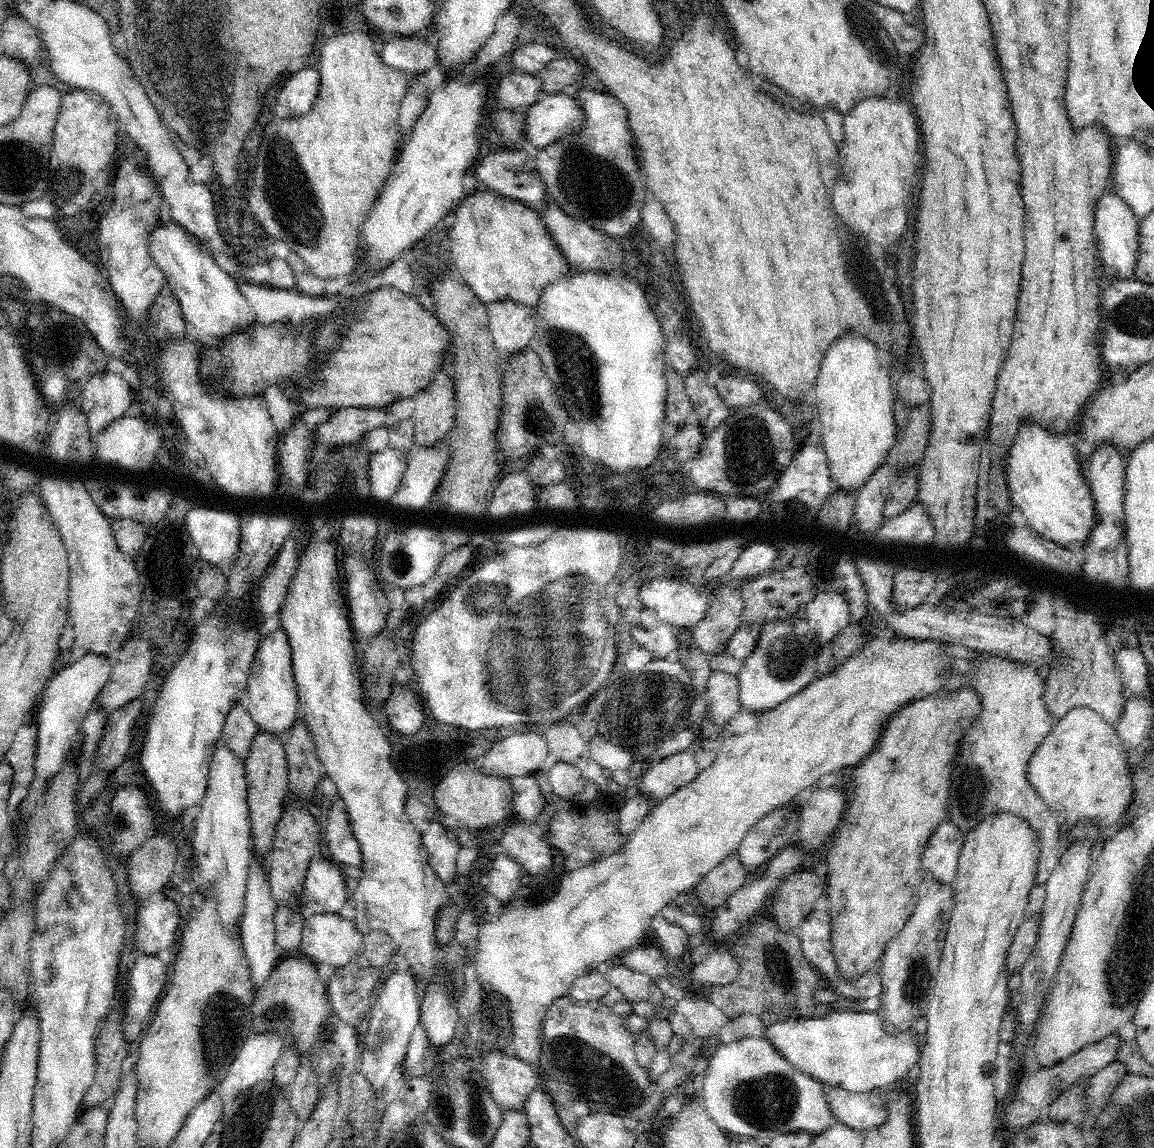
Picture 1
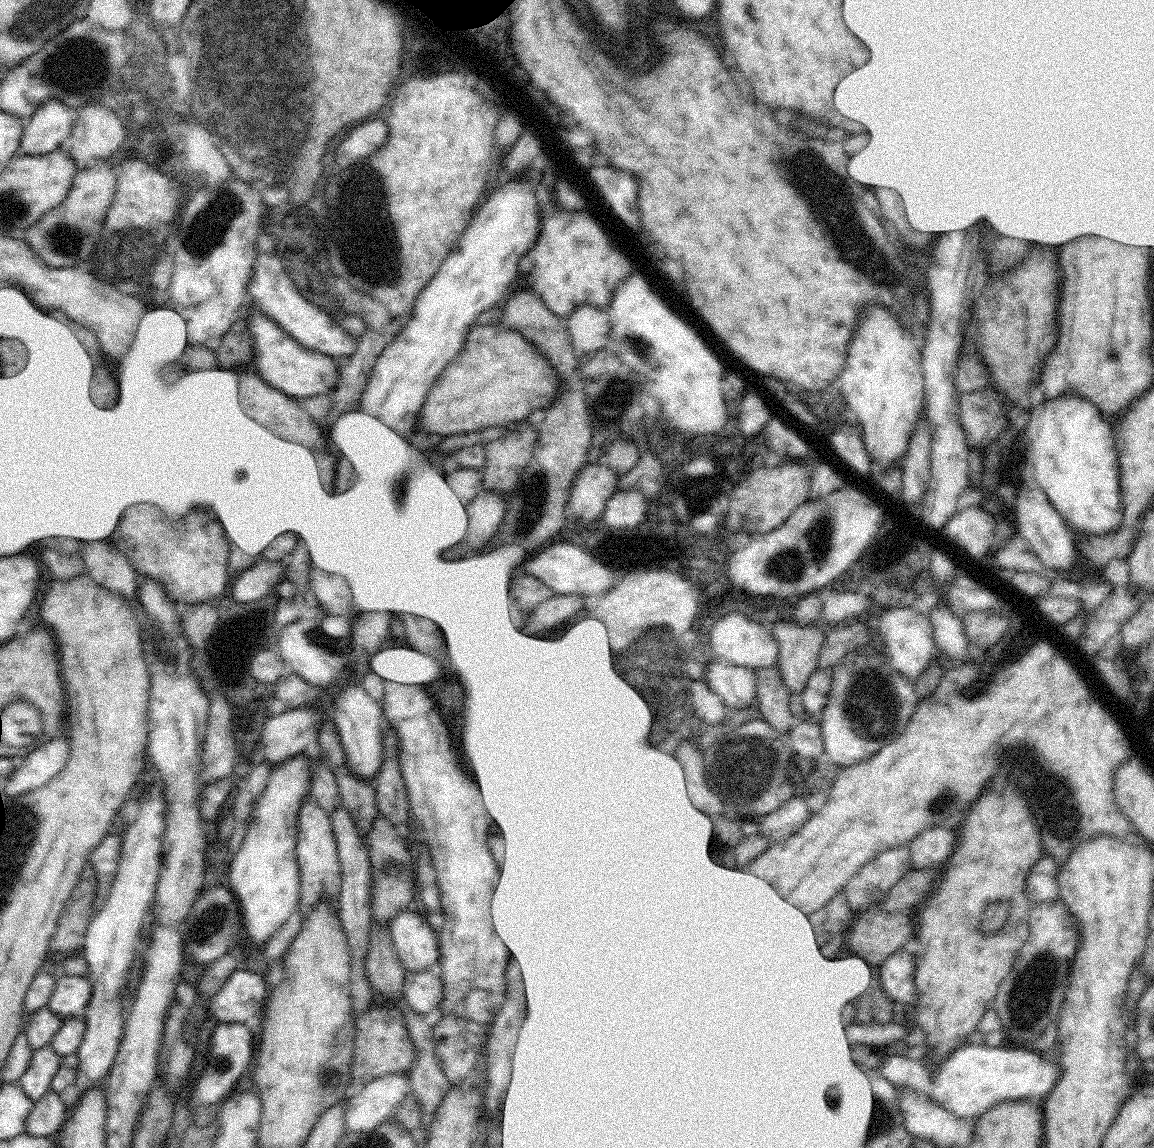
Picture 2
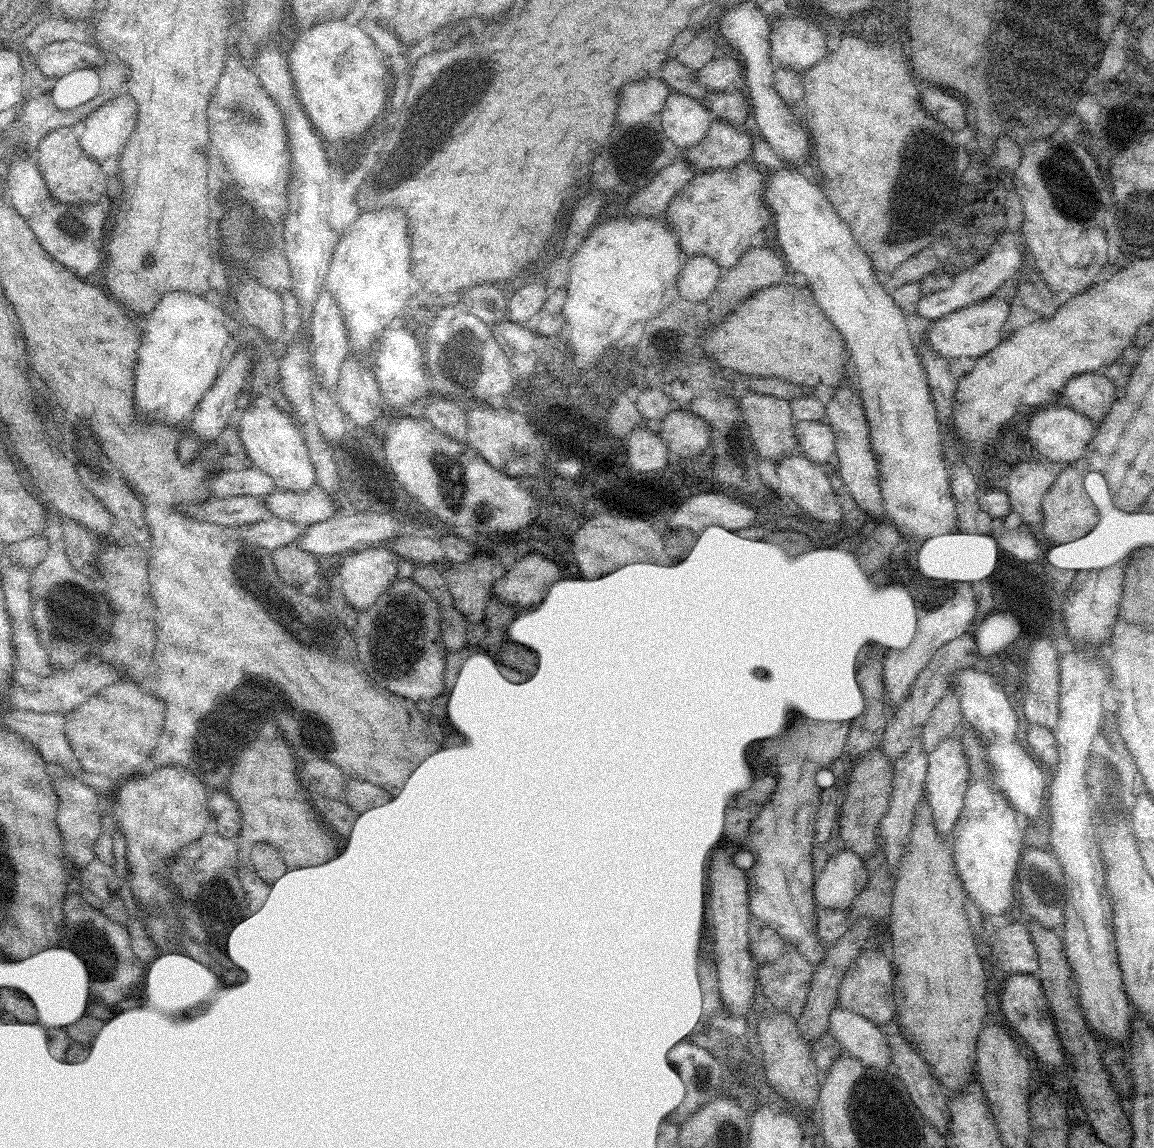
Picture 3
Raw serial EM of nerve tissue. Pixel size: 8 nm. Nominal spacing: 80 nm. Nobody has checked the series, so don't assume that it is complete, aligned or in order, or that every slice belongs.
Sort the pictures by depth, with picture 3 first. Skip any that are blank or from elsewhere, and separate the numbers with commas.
3, 2, 1

